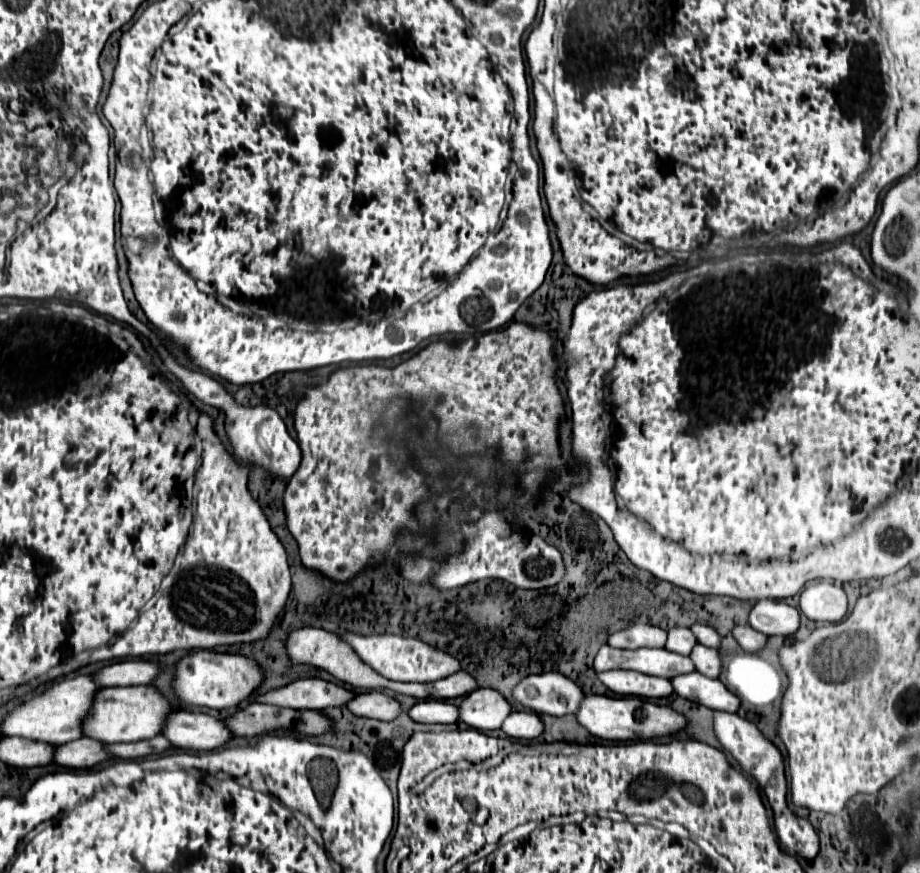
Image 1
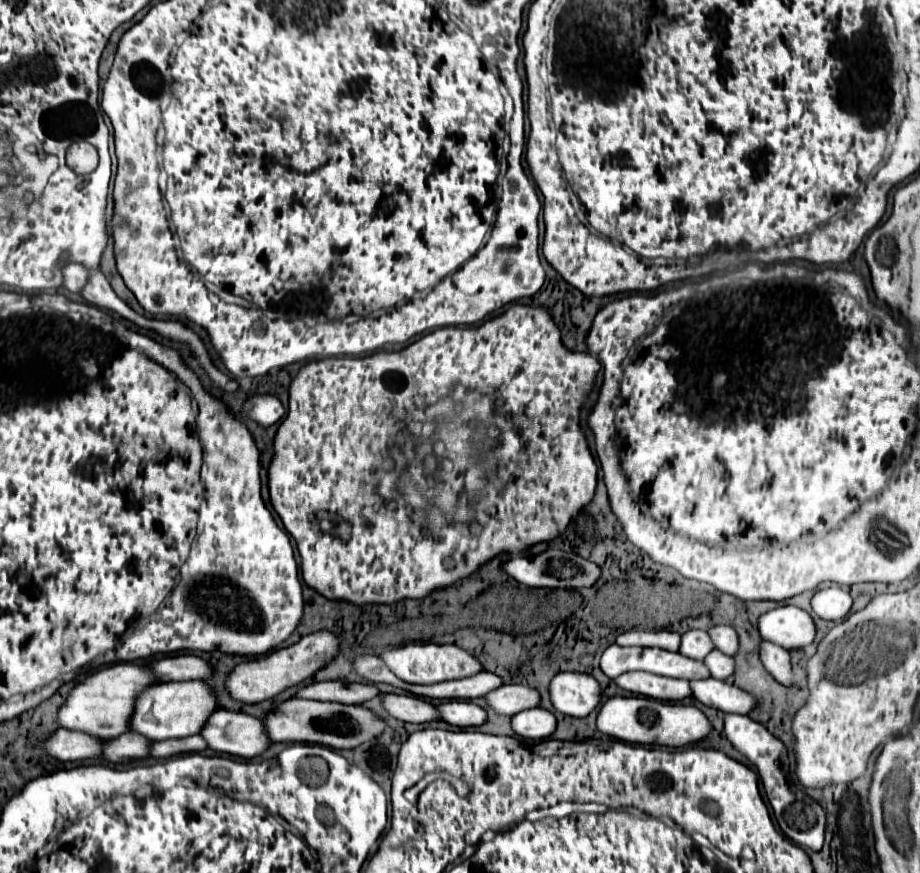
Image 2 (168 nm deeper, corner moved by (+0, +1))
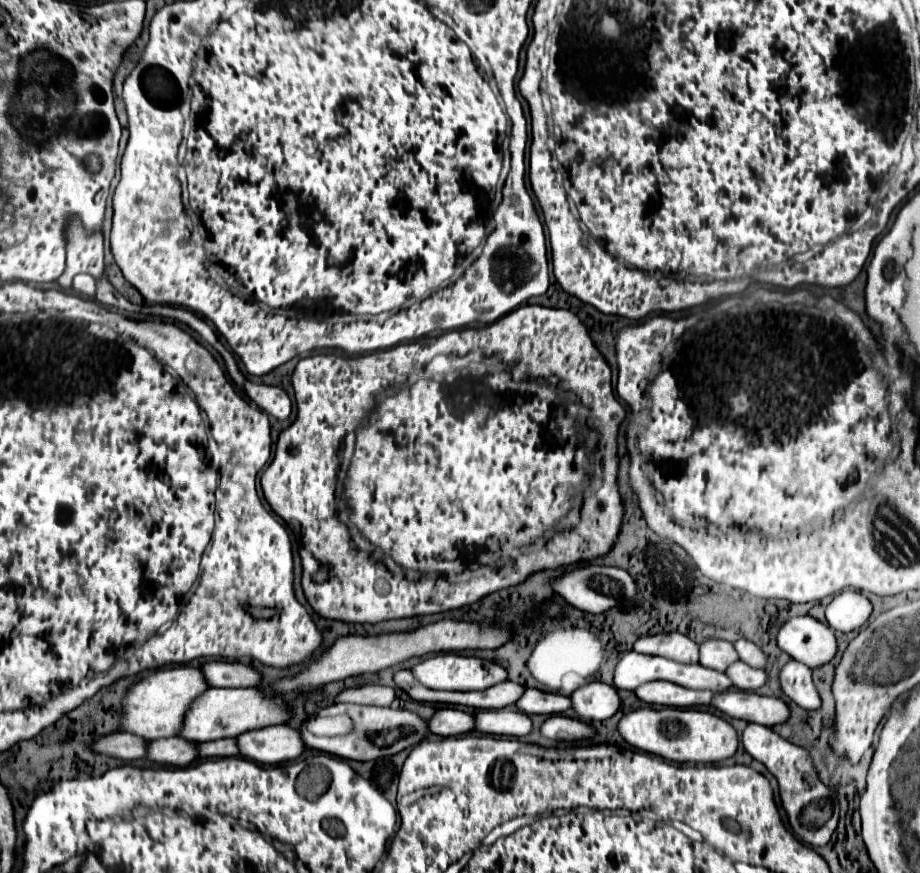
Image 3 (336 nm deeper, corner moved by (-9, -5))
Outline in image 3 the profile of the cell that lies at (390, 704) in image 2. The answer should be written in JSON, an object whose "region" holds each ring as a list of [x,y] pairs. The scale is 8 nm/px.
{"region":[[[443,708],[429,720],[429,728],[433,734],[439,734],[445,738],[467,734],[467,732],[475,730],[475,716],[467,714],[463,710]]]}

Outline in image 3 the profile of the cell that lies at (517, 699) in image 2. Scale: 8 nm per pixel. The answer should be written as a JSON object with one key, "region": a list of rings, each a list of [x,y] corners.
{"region":[[[527,688],[517,706],[525,714],[563,714],[571,708],[571,700],[561,694]]]}

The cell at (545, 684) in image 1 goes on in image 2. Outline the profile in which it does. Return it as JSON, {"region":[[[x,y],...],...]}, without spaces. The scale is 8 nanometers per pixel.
{"region":[[[558,672],[550,682],[550,702],[552,706],[574,718],[588,716],[598,700],[600,700],[600,686],[598,682],[580,672]]]}

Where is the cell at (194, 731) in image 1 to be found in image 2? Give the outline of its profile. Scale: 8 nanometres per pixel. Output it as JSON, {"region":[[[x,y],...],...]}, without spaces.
{"region":[[[214,710],[202,726],[200,736],[210,750],[242,758],[254,758],[270,744],[266,734],[262,734],[262,720],[228,710]]]}

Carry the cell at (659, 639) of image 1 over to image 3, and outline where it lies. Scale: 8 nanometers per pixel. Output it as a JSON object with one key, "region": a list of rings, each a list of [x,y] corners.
{"region":[[[679,632],[639,638],[635,642],[633,650],[639,654],[663,656],[663,658],[683,662],[683,664],[697,664],[699,662],[699,644]]]}

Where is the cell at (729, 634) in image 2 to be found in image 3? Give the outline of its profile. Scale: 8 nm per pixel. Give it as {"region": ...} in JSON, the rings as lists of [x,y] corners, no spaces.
{"region":[[[741,638],[741,640],[735,642],[735,650],[739,652],[739,658],[741,658],[745,664],[749,664],[749,666],[753,666],[753,668],[765,668],[767,656],[763,654],[763,650],[761,650],[757,644]]]}

